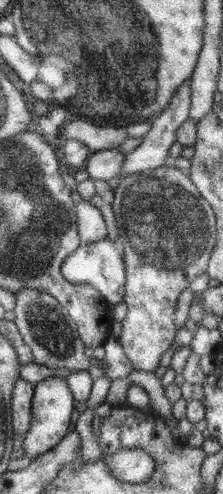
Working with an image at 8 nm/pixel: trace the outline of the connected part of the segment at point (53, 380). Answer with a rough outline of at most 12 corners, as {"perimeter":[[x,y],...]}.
{"perimeter":[[60,372],[37,382],[24,457],[54,450],[75,400]]}

